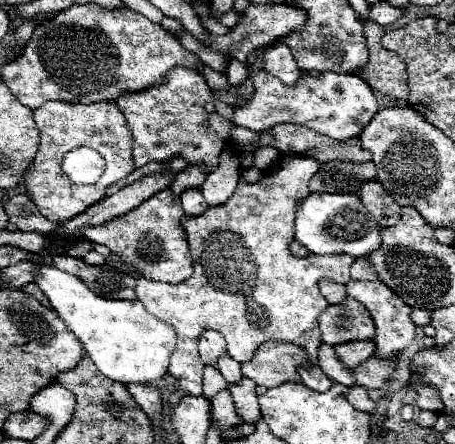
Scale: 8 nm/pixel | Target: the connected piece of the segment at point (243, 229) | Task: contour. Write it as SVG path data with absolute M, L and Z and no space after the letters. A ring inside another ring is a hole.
M285 157L277 169L267 173L259 183L249 185L239 181L235 193L227 203L209 207L201 217L183 217L181 225L187 233L191 257L193 257L193 275L191 279L179 285L153 283L143 277L137 281L137 299L145 305L149 313L177 327L179 343L171 357L169 375L179 381L179 391L185 395L201 395L203 391L203 361L197 359L197 339L203 331L213 329L219 331L227 345L229 355L239 363L245 363L253 357L255 349L269 341L291 341L303 347L309 353L311 363L317 363L317 349L321 345L321 333L317 327L317 317L327 309L325 297L320 293L317 283L319 279L333 279L337 283L349 281L349 267L355 261L349 255L309 255L305 259L297 259L289 251L289 243L295 239L293 221L295 221L295 205L299 205L309 195L309 179L319 169L319 161L313 157Z

